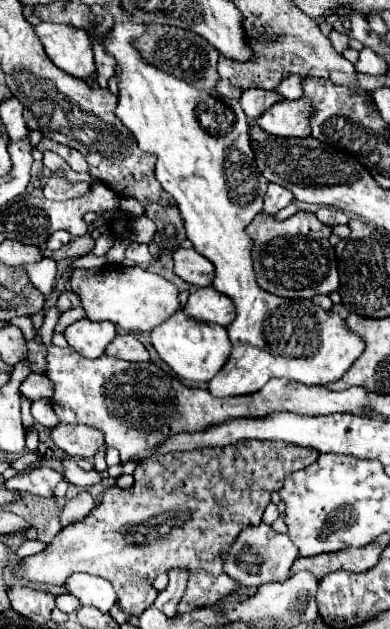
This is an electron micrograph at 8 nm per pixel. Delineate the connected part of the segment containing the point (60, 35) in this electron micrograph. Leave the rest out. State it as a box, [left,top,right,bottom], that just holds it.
[34,22,96,78]

